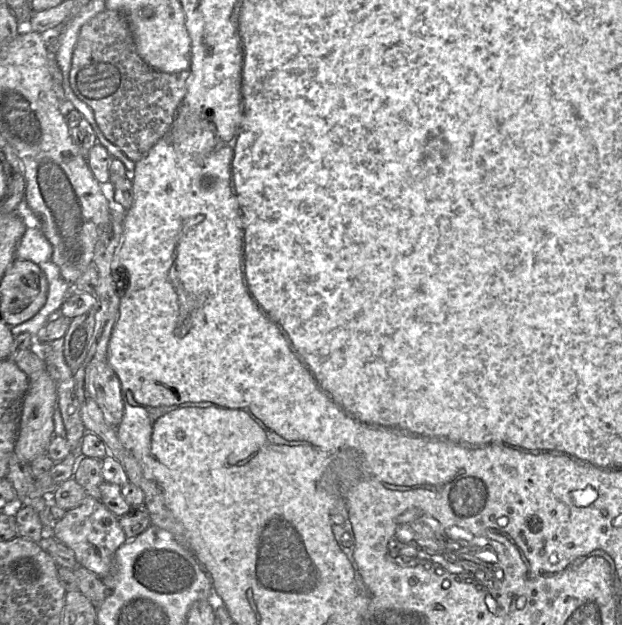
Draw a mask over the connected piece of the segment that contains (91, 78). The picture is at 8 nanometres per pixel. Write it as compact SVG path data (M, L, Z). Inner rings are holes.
M105 9L81 27L73 53L70 86L77 98L94 112L103 135L128 158L138 162L170 129L175 114L183 101L189 85L191 70L177 73L160 72L149 66L138 54L129 24L123 14Z

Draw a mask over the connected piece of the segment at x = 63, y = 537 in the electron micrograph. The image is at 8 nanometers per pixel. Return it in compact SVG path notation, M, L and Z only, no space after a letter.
M87 496L81 505L65 512L63 518L55 522L52 536L70 548L80 566L105 578L115 569L115 553L128 540L115 516L100 500Z

